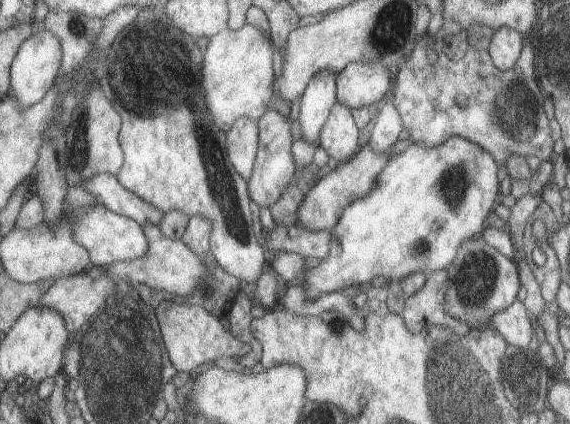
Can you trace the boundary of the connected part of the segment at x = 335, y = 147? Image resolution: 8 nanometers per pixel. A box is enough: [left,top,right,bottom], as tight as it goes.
[319,103,363,163]

